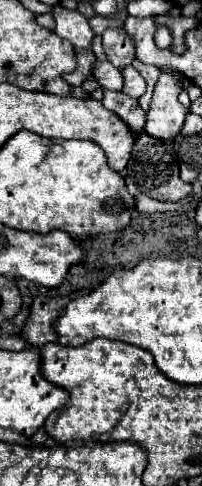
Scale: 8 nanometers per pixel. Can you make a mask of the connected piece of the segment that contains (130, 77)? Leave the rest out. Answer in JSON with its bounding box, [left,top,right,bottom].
[122,66,146,98]

